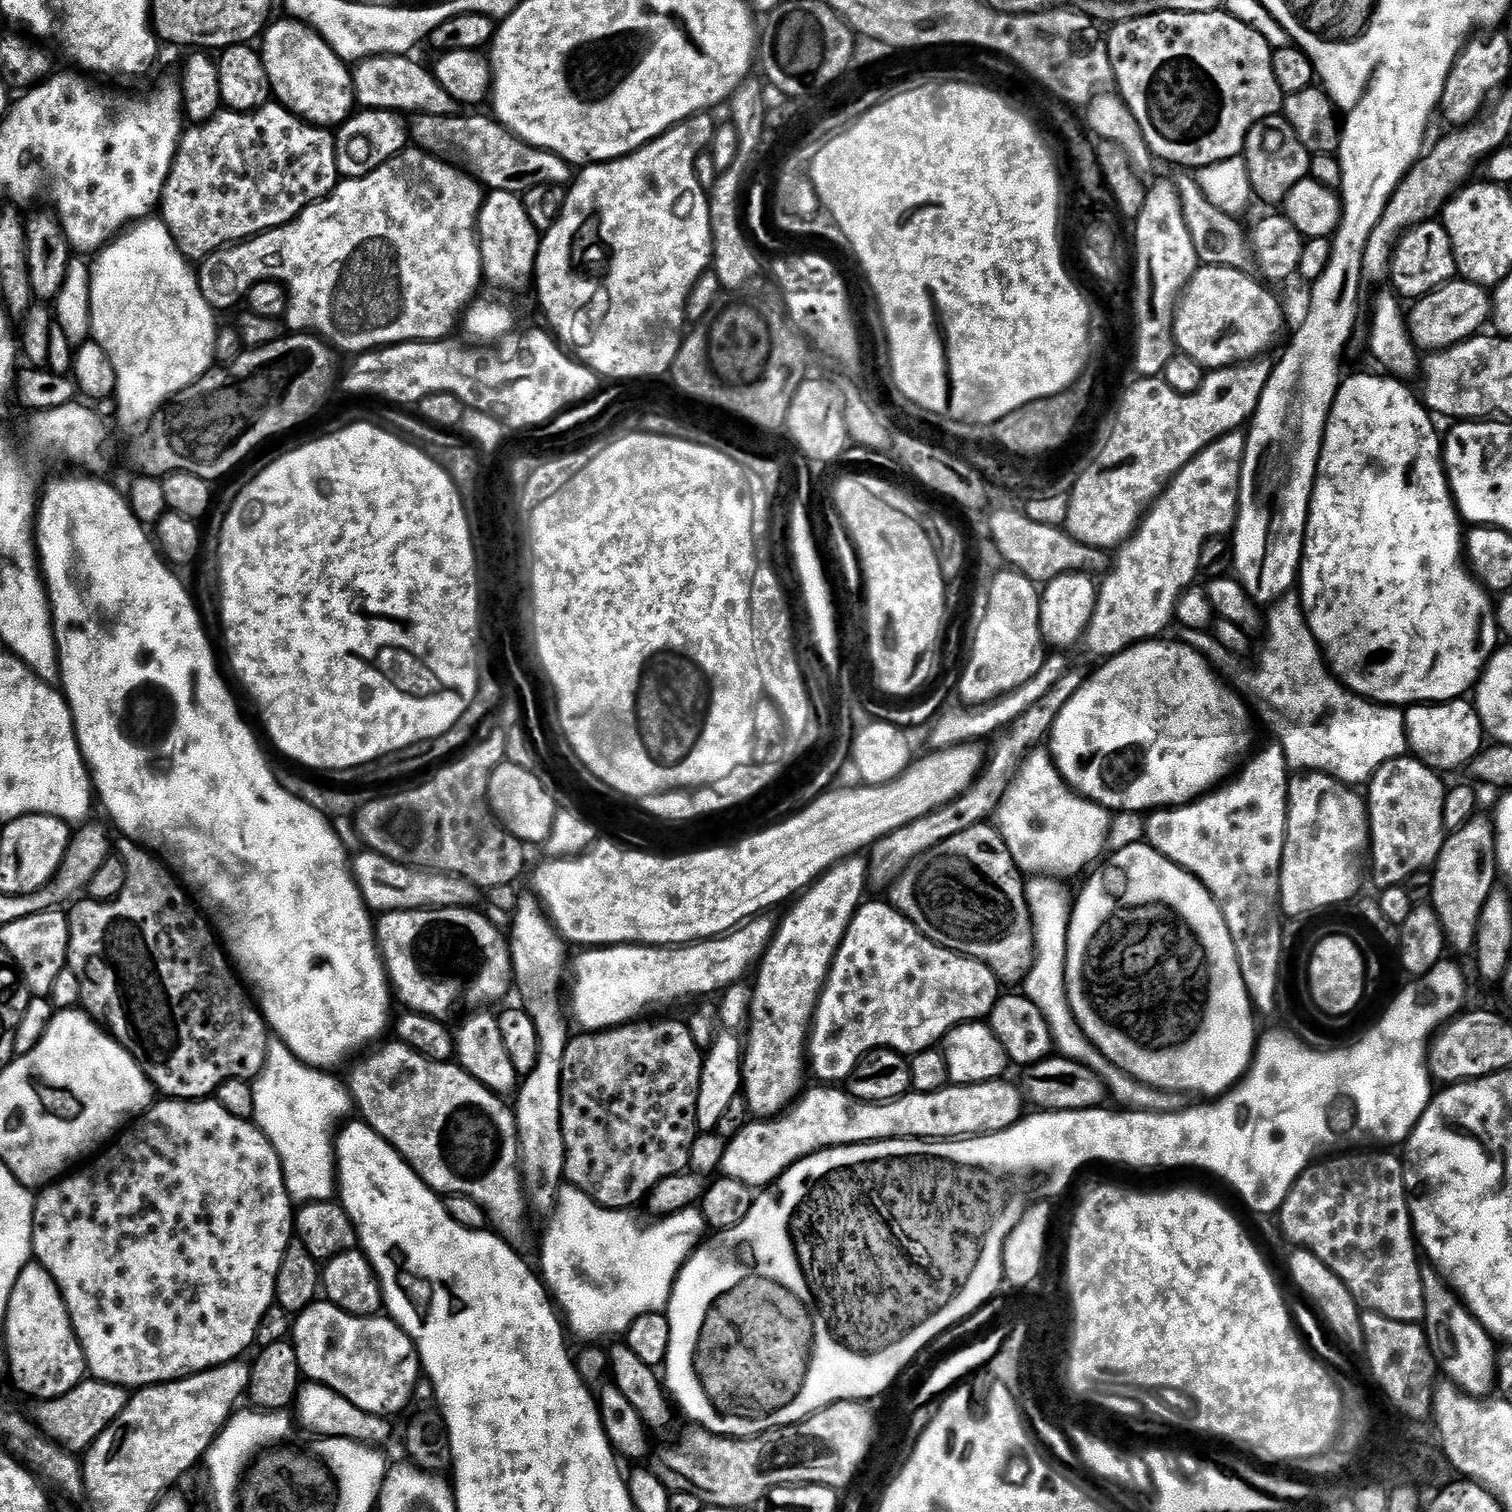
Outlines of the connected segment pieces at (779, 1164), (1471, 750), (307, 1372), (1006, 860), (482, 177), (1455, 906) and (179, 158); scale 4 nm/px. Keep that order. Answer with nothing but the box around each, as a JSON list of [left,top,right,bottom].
[[722,1078,1026,1190],[1404,698,1486,774],[290,1302,421,1418],[888,823,1036,985],[410,115,573,194],[1431,814,1498,953],[158,102,341,262]]

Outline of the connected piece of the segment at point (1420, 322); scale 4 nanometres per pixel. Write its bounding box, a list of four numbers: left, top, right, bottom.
[1406,278,1492,353]

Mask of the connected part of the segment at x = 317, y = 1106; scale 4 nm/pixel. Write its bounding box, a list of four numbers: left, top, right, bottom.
[251,1038,354,1205]

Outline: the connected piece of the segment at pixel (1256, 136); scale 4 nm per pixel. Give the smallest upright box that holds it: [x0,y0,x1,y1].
[1243,115,1313,205]

